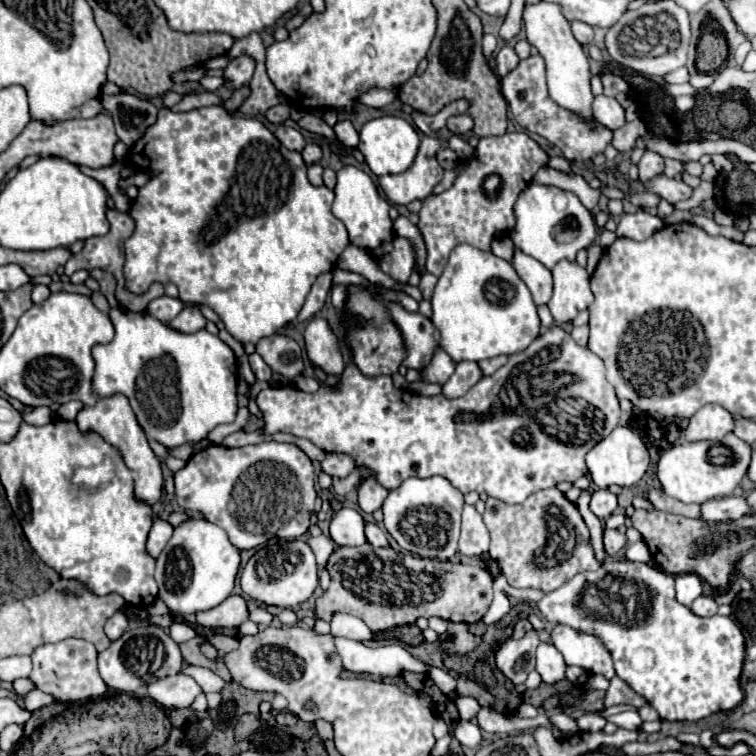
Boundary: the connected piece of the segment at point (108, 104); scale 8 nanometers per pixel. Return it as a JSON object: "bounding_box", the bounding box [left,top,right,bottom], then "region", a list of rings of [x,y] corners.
{"bounding_box":[101,92,159,146],"region":[[[121,92],[117,96],[103,96],[101,102],[115,122],[119,140],[127,146],[133,146],[141,136],[145,136],[147,128],[157,122],[159,108],[147,98]]]}

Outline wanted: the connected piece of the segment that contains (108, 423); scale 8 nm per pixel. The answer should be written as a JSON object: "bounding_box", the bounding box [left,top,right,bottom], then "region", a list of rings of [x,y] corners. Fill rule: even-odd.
{"bounding_box":[77,394,163,504],"region":[[[115,394],[111,398],[103,398],[97,400],[95,406],[85,406],[79,416],[77,416],[77,426],[81,428],[81,432],[97,432],[105,442],[109,442],[123,458],[125,466],[133,472],[135,476],[135,498],[145,502],[145,504],[155,504],[161,494],[163,494],[163,474],[161,474],[161,462],[159,458],[153,454],[153,450],[147,444],[147,436],[141,430],[129,402],[125,396]]]}

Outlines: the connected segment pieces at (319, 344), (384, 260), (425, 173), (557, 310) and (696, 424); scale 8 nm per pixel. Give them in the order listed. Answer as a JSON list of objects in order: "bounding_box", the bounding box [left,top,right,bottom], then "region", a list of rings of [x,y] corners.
[{"bounding_box":[305,318,345,376],"region":[[[311,318],[305,328],[305,350],[309,360],[325,370],[327,374],[339,376],[345,368],[343,354],[339,352],[339,342],[325,318]]]},{"bounding_box":[365,236,415,282],"region":[[[395,236],[393,240],[379,244],[377,250],[383,250],[383,254],[375,256],[375,250],[365,250],[373,258],[377,268],[389,274],[395,282],[407,282],[413,272],[413,262],[415,262],[409,240]]]},{"bounding_box":[379,136,443,206],"region":[[[425,136],[413,166],[401,174],[379,176],[379,186],[391,204],[407,206],[413,200],[423,200],[441,182],[443,168],[437,162],[439,140]]]},{"bounding_box":[549,260,593,324],"region":[[[561,260],[553,268],[553,296],[549,300],[549,310],[555,324],[571,322],[577,312],[585,310],[593,302],[593,292],[589,288],[589,274],[577,262]]]},{"bounding_box":[685,404,733,442],"region":[[[707,404],[689,418],[685,438],[689,442],[697,442],[697,440],[721,442],[721,438],[731,430],[733,430],[733,416],[717,404]]]}]

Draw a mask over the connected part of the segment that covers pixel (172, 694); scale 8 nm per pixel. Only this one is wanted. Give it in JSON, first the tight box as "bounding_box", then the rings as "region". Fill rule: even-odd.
{"bounding_box":[147,672,203,708],"region":[[[181,672],[155,680],[147,688],[149,696],[165,708],[187,708],[203,692],[191,676],[185,676]]]}

